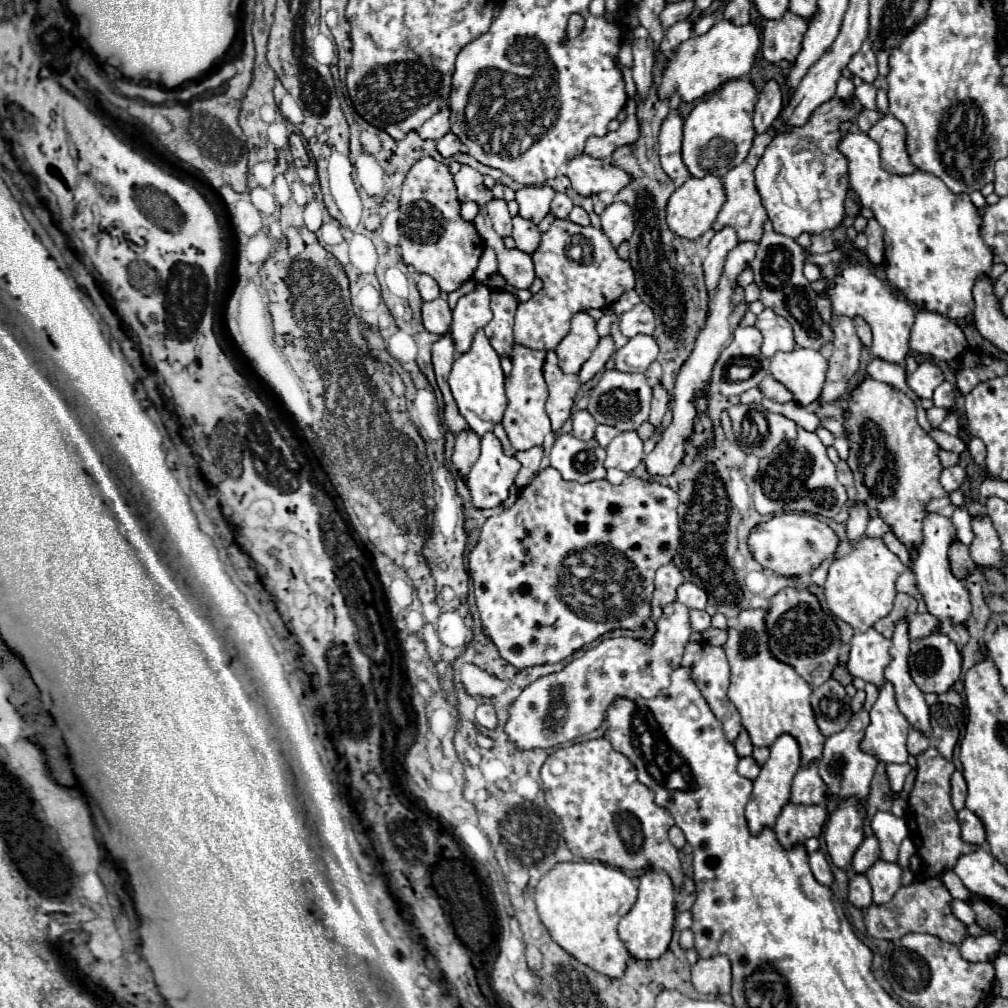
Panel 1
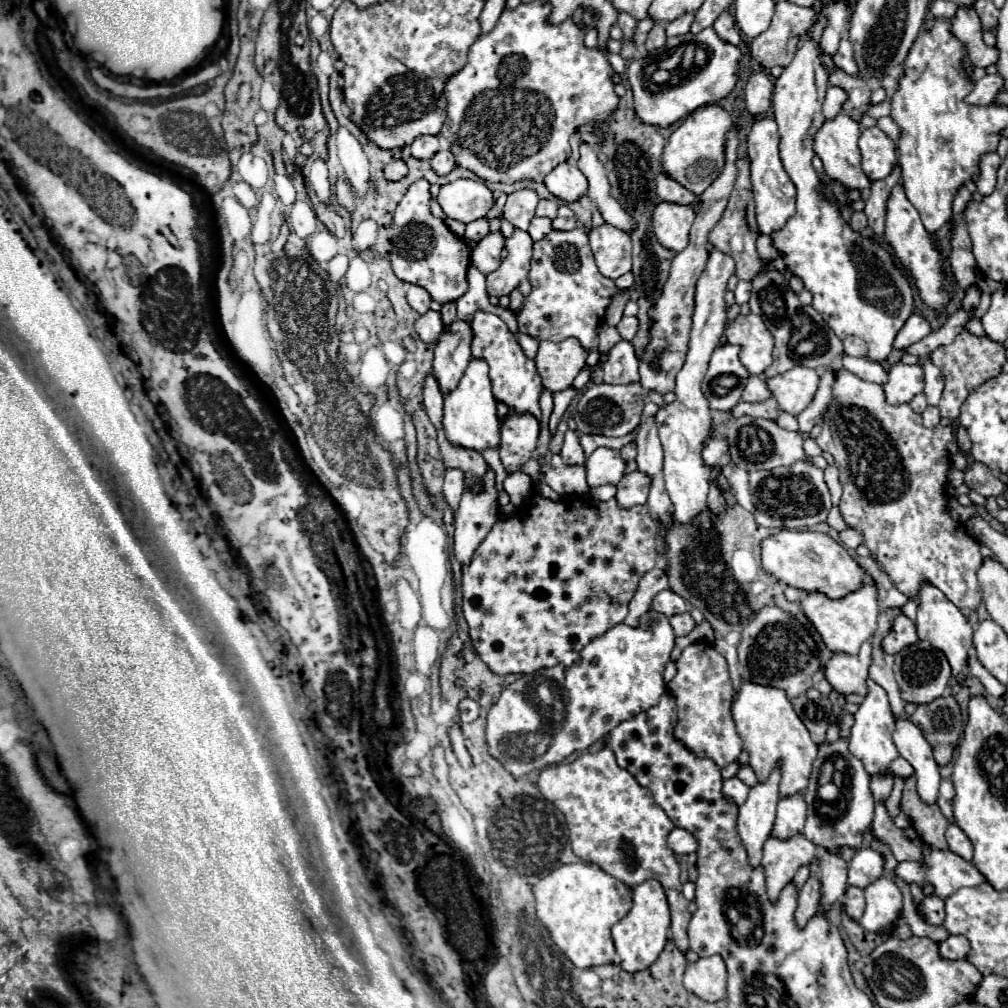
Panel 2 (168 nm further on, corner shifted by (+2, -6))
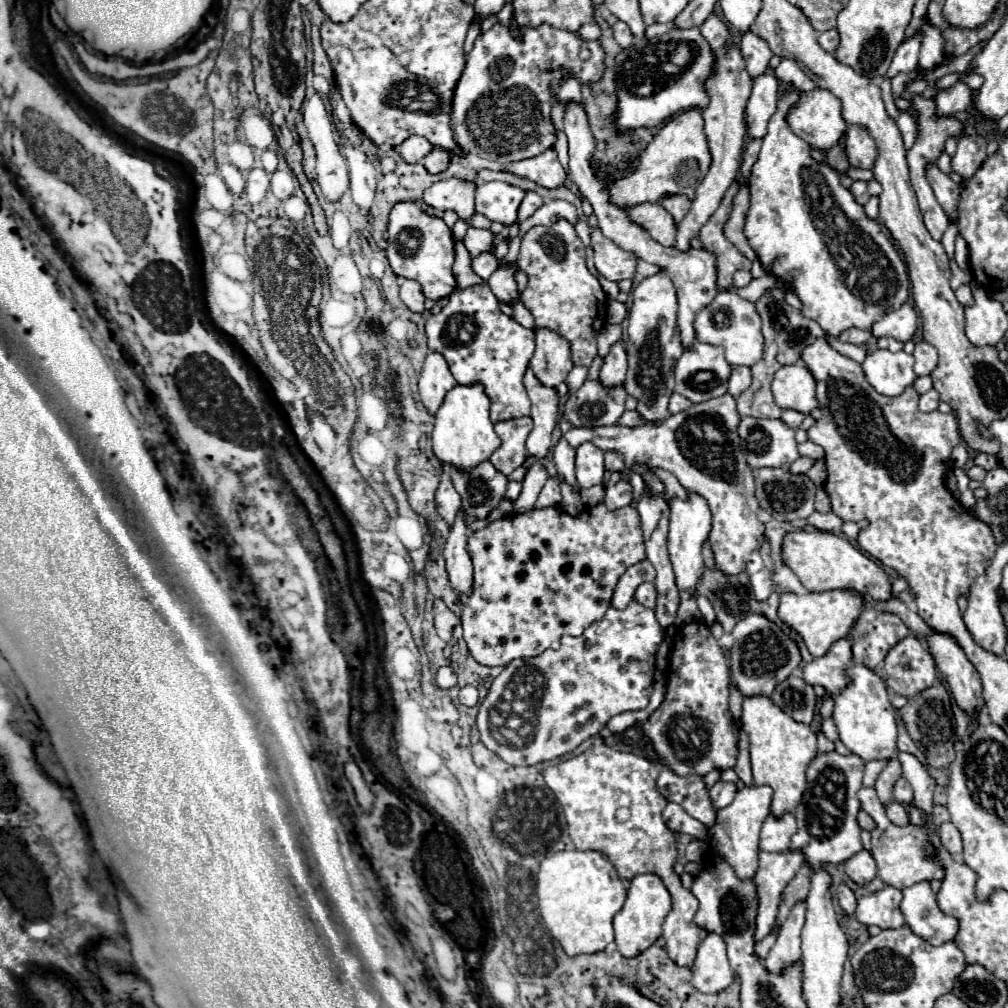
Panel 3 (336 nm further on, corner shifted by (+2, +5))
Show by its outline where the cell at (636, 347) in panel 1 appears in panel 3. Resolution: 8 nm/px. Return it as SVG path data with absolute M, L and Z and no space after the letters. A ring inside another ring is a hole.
M616 342L610 346L608 356L604 358L604 366L600 370L600 382L604 386L618 386L624 382L628 372L628 356L622 342Z

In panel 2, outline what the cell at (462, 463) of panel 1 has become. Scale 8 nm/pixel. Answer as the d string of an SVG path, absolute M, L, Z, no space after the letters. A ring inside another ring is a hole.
M448 469L446 471L446 481L444 481L442 493L444 493L444 501L448 503L448 507L452 511L458 509L462 491L464 491L464 475L458 469Z

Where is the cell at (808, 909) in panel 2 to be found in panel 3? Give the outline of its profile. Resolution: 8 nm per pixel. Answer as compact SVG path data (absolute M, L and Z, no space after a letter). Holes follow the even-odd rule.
M800 900L792 906L786 922L780 926L780 934L774 948L766 956L768 970L776 972L786 962L800 958L800 934L804 928L804 914L806 914L806 902Z

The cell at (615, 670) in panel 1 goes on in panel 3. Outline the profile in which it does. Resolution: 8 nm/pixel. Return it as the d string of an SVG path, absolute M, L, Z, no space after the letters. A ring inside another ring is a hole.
M632 600L626 610L610 608L606 616L586 628L582 636L564 636L558 650L546 650L540 656L510 662L504 672L494 678L478 708L480 740L512 766L534 766L572 752L584 740L598 734L612 716L648 706L654 686L656 650L662 640L664 628L656 620L654 610Z

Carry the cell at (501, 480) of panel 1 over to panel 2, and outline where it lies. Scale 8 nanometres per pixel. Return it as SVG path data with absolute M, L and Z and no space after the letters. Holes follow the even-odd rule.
M494 473L484 475L484 491L464 491L458 511L454 513L454 555L462 567L470 565L480 541L498 521L498 493L494 487Z

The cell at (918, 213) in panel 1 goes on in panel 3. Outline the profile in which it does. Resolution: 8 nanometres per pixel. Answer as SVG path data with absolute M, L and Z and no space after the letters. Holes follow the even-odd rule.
M828 90L802 92L800 102L790 110L788 124L796 136L812 148L830 150L848 132L848 122L842 116L842 102Z

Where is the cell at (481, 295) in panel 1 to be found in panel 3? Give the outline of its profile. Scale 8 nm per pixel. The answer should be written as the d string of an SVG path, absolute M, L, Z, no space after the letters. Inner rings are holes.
M430 352L420 374L420 398L430 414L440 408L446 392L452 390L456 384L458 382L452 376L446 358L440 352Z

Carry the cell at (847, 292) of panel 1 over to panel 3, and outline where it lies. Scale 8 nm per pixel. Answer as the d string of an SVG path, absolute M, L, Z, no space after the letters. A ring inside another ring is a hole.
M788 86L784 96L778 100L776 114L768 124L768 134L762 140L760 156L752 168L750 178L750 210L744 234L750 238L750 246L756 250L766 272L778 276L792 288L800 300L804 316L820 322L824 330L832 336L848 328L872 330L872 324L882 320L886 312L898 310L910 294L910 278L904 260L898 250L878 226L878 222L866 218L864 208L852 198L850 190L840 184L840 174L826 162L816 162L810 156L810 144L798 138L788 126L788 112L798 102L802 90ZM832 230L834 242L826 240L826 232Z

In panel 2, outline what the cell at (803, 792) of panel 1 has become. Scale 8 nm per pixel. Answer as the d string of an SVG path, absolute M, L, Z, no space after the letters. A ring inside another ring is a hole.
M802 793L790 795L788 799L782 799L778 803L776 821L770 835L782 841L788 837L794 837L796 833L802 833L804 819L806 819L806 803L804 803Z

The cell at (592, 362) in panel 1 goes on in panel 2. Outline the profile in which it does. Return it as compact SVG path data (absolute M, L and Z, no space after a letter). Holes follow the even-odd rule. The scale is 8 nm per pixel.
M570 387L570 389L566 389L566 391L560 391L560 393L554 393L552 395L552 401L554 401L554 409L552 409L552 413L550 413L550 421L548 421L548 431L550 431L550 435L554 435L556 433L556 427L558 427L558 421L562 419L562 415L564 415L564 411L566 411L566 407L570 405L570 401L572 401L572 397L576 395L576 391Z

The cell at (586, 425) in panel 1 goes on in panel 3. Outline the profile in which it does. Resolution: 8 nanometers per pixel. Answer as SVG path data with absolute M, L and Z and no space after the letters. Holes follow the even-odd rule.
M560 438L560 442L554 448L554 464L558 470L558 476L570 484L576 484L576 450L564 440Z

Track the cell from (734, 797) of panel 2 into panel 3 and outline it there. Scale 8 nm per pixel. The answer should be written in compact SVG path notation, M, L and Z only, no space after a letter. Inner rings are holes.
M718 780L712 788L710 788L710 796L712 800L716 802L716 808L724 808L728 806L734 796L736 796L736 784L734 782L724 782L724 780Z

